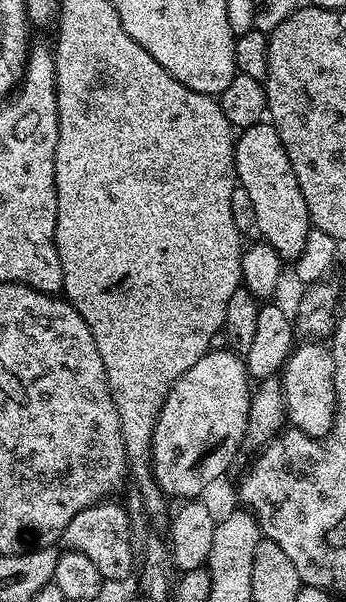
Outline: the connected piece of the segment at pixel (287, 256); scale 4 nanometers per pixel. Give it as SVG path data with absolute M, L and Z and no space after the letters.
M269 121L252 127L242 128L235 140L235 178L238 186L247 194L251 202L251 211L255 214L255 223L259 226L262 242L267 243L283 261L298 259L301 249L305 249L305 237L313 230L309 209L305 205L305 193L301 193L301 185L297 181L297 173L293 173L293 165L289 165L289 153L285 153L285 145L281 145L281 137L277 129Z

